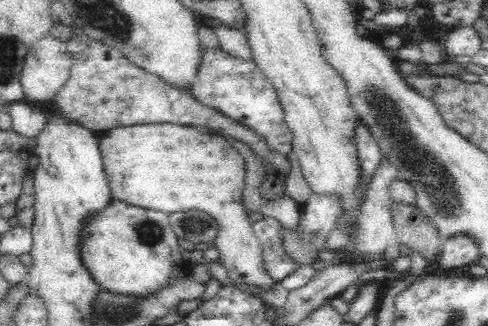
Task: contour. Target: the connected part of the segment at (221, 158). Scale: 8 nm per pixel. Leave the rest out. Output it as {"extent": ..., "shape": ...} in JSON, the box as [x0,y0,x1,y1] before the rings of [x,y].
{"extent":[98,124,283,292],"shape":[[[131,124],[116,125],[98,134],[99,149],[103,160],[103,171],[107,177],[112,199],[126,201],[134,205],[170,214],[176,211],[198,209],[206,211],[218,220],[221,229],[215,239],[220,251],[219,264],[226,271],[228,285],[254,286],[258,290],[272,292],[283,288],[282,281],[266,270],[263,252],[249,227],[246,210],[241,205],[241,192],[244,187],[245,162],[242,155],[220,134],[208,132],[199,127],[181,124]]]}

